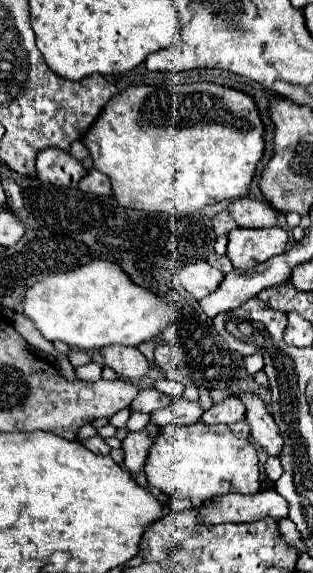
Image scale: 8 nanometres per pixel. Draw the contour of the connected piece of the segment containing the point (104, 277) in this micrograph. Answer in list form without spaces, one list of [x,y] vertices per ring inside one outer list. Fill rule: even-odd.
[[[93,260],[71,272],[53,274],[37,282],[25,296],[25,316],[37,324],[47,340],[61,340],[79,350],[111,344],[137,346],[155,338],[171,324],[165,300],[131,282],[117,264],[107,260]]]

